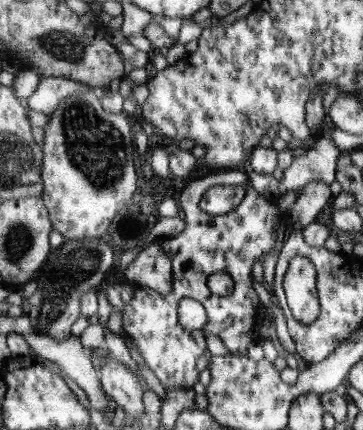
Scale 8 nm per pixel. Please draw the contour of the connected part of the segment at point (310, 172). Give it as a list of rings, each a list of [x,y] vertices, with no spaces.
[[[327,122],[323,132],[314,138],[313,146],[303,153],[298,152],[292,164],[284,169],[279,185],[281,195],[302,190],[312,181],[322,181],[329,186],[335,180],[336,161],[342,151],[330,139],[332,130]]]

